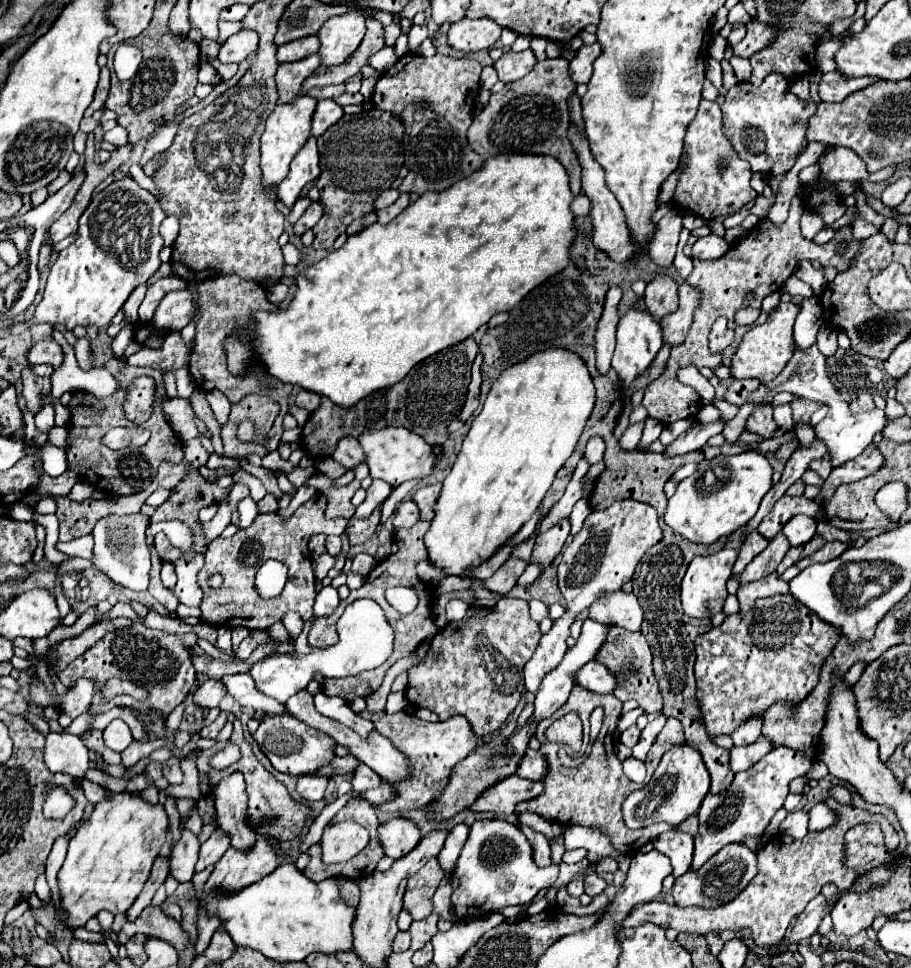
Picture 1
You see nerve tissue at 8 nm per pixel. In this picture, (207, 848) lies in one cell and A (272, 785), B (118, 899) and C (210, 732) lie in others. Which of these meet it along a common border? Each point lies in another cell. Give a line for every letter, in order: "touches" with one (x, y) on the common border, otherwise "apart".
A: apart
B: apart
C: apart

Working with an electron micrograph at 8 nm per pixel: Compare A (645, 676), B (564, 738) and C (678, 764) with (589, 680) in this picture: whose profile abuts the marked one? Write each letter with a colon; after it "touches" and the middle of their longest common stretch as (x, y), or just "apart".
A: touches (611, 671)
B: apart
C: apart

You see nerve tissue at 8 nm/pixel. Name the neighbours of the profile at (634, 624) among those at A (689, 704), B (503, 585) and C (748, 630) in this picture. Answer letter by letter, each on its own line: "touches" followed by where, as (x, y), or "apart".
A: touches (640, 608)
B: apart
C: apart

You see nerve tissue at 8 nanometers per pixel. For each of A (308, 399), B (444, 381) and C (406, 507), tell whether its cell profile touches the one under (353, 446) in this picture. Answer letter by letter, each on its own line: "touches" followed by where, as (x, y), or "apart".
A: apart
B: touches (340, 439)
C: apart

